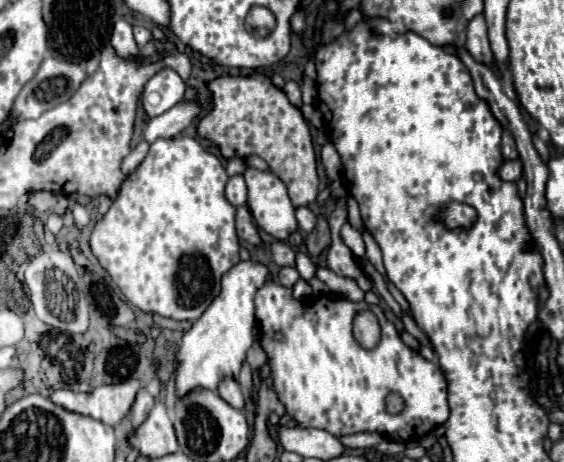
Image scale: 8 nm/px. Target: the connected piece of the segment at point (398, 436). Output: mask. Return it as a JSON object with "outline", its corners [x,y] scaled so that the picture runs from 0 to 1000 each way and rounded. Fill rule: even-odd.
{"outline":[[[475,606],[454,632],[454,693],[465,719],[465,753],[479,775],[486,840],[496,866],[507,879],[507,892],[532,918],[571,926],[592,944],[606,939],[631,939],[631,935],[674,935],[702,957],[741,957],[755,939],[762,939],[773,922],[794,909],[794,823],[784,797],[770,784],[752,779],[745,766],[730,762],[702,719],[699,701],[684,693],[681,675],[670,662],[656,662],[649,654],[621,654],[613,645],[585,641],[553,641],[543,654],[518,649],[518,628],[504,623],[482,606]],[[638,675],[663,675],[674,710],[677,732],[660,753],[649,758],[631,745],[624,723],[624,693]],[[496,719],[496,736],[482,736],[482,723]],[[691,848],[706,848],[716,861],[716,887],[706,900],[684,896],[681,861]]]}

